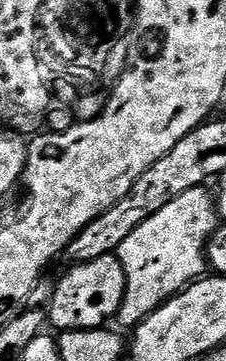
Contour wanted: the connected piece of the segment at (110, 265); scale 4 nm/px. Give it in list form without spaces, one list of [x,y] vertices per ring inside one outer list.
[[[112,255],[101,259],[93,259],[84,265],[72,264],[70,268],[71,270],[59,282],[56,280],[53,285],[55,294],[49,306],[49,321],[52,326],[56,325],[56,330],[101,329],[108,324],[107,320],[110,317],[120,316],[123,300],[127,294],[127,280],[118,256]]]

